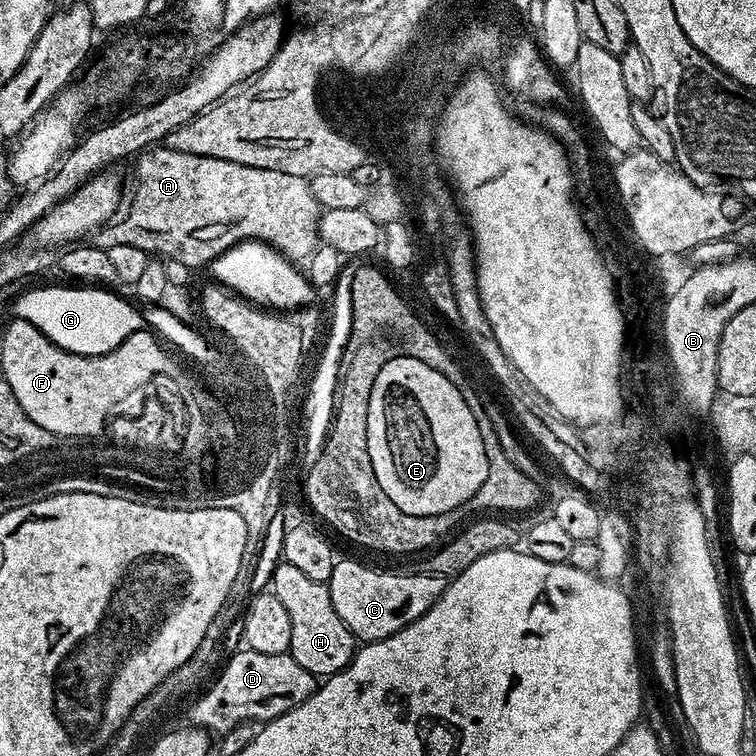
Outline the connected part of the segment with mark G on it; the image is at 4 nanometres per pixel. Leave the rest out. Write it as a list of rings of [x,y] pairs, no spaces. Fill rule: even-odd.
[[[48,286],[36,288],[22,295],[14,310],[17,319],[26,320],[48,340],[70,353],[101,356],[116,349],[130,334],[142,327],[141,314],[109,289],[94,286]]]

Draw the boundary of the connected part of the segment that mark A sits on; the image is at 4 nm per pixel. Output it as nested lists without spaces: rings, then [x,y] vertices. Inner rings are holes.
[[[167,146],[139,153],[134,163],[136,193],[132,205],[124,217],[95,233],[97,248],[138,246],[153,257],[203,269],[245,240],[268,244],[291,262],[309,261],[322,244],[318,231],[322,209],[305,177],[242,166],[242,162],[226,162],[226,158],[182,154],[182,150]]]

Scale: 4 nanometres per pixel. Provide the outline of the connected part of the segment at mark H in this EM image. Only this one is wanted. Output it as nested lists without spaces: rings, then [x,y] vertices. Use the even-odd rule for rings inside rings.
[[[280,562],[273,571],[270,590],[278,602],[290,614],[290,646],[288,652],[310,674],[317,678],[327,678],[338,674],[354,658],[358,641],[352,631],[338,618],[338,610],[334,610],[334,598],[330,598],[327,584],[314,582],[302,574],[295,566]]]

